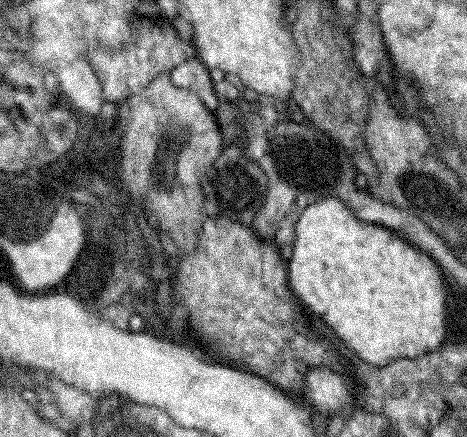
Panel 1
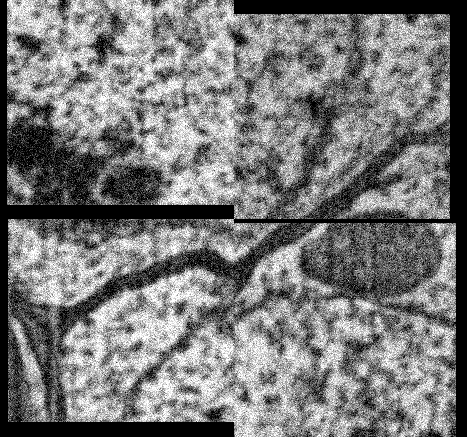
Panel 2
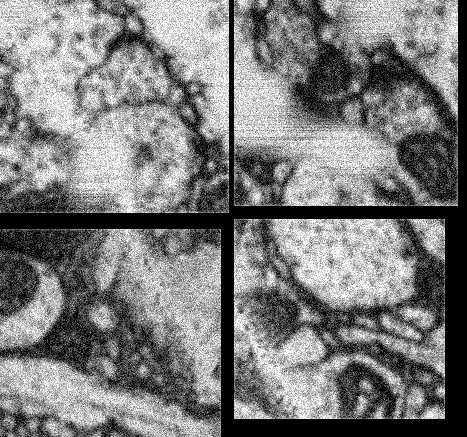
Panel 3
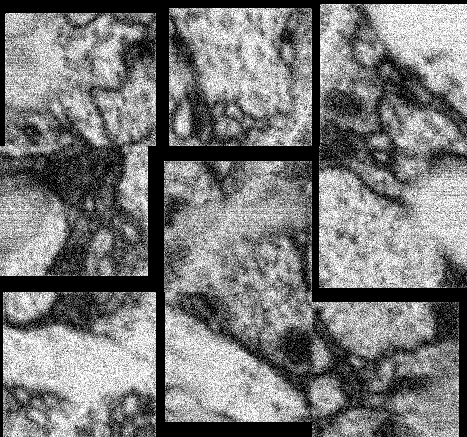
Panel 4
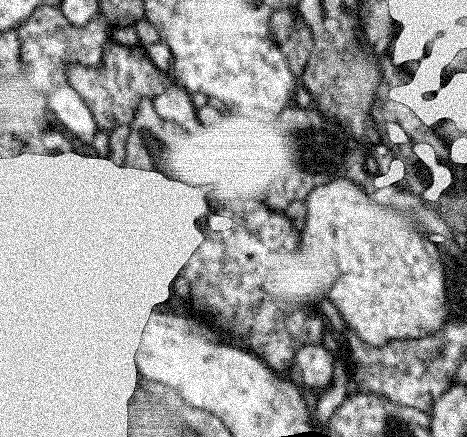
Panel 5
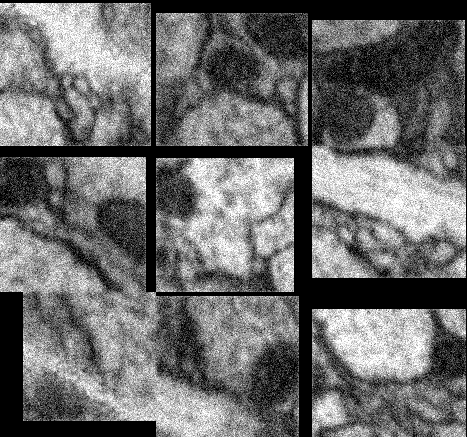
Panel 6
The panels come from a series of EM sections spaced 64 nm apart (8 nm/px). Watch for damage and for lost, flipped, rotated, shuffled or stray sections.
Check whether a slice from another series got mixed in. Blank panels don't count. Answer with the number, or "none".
2

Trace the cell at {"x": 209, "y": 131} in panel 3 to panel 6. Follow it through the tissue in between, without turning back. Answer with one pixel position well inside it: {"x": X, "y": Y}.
{"x": 84, "y": 115}

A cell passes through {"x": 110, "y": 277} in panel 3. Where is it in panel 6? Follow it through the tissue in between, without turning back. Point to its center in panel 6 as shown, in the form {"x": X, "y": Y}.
{"x": 442, "y": 111}

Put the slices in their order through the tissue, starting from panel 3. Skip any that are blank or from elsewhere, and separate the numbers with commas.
3, 6, 4, 1, 5

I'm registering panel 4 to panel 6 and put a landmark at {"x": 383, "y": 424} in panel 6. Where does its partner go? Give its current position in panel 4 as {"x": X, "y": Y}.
{"x": 398, "y": 400}

